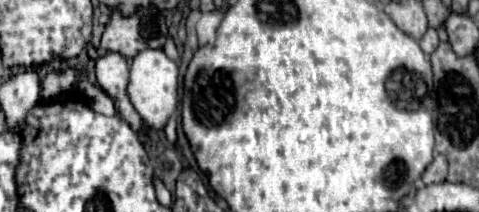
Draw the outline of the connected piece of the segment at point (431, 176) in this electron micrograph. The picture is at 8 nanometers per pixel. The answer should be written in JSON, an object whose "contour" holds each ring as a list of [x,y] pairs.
{"contour":[[[438,153],[438,155],[434,157],[434,161],[426,167],[422,179],[424,179],[426,185],[430,185],[430,183],[440,183],[440,181],[446,179],[446,173],[448,173],[448,161],[446,161],[444,155]]]}

